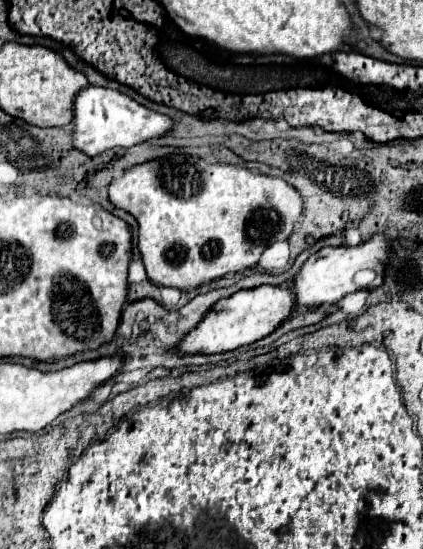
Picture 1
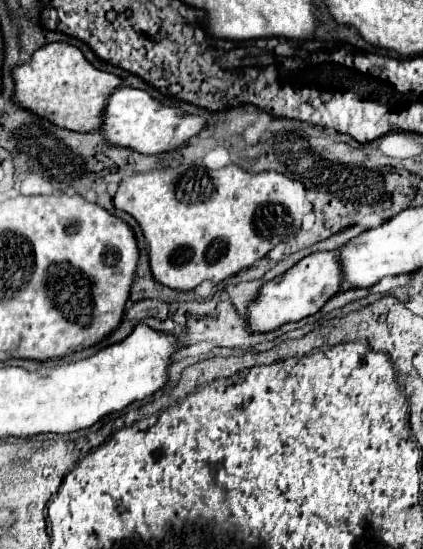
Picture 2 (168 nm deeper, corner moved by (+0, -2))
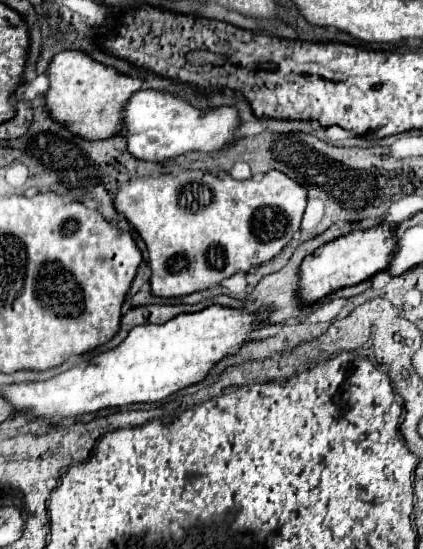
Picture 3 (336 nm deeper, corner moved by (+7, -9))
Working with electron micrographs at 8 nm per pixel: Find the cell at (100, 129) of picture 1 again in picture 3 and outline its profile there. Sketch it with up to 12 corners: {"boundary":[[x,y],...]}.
{"boundary":[[167,92],[123,106],[127,152],[163,162],[235,140],[235,108]]}

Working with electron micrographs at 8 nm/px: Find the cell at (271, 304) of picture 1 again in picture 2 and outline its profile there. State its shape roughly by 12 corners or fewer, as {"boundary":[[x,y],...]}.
{"boundary":[[338,251],[312,253],[266,283],[248,325],[314,315],[340,291]]}

